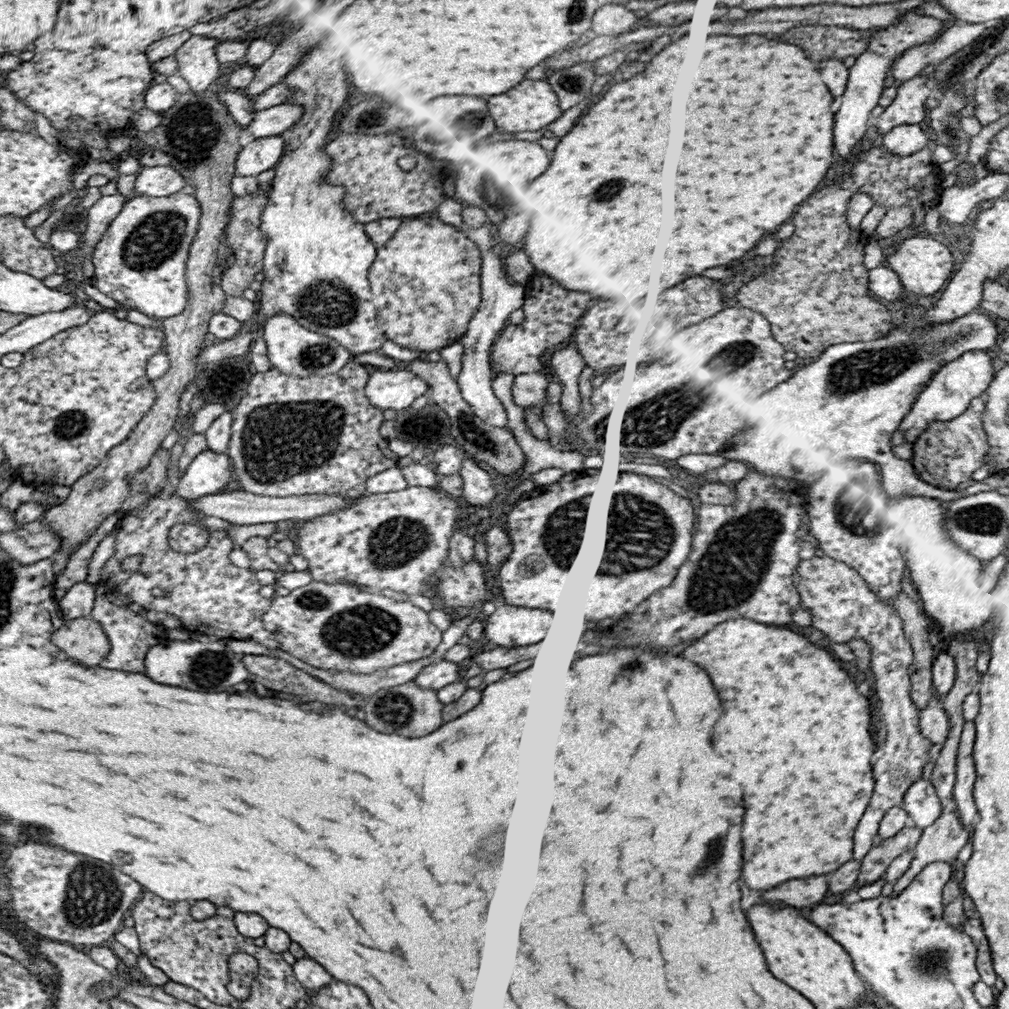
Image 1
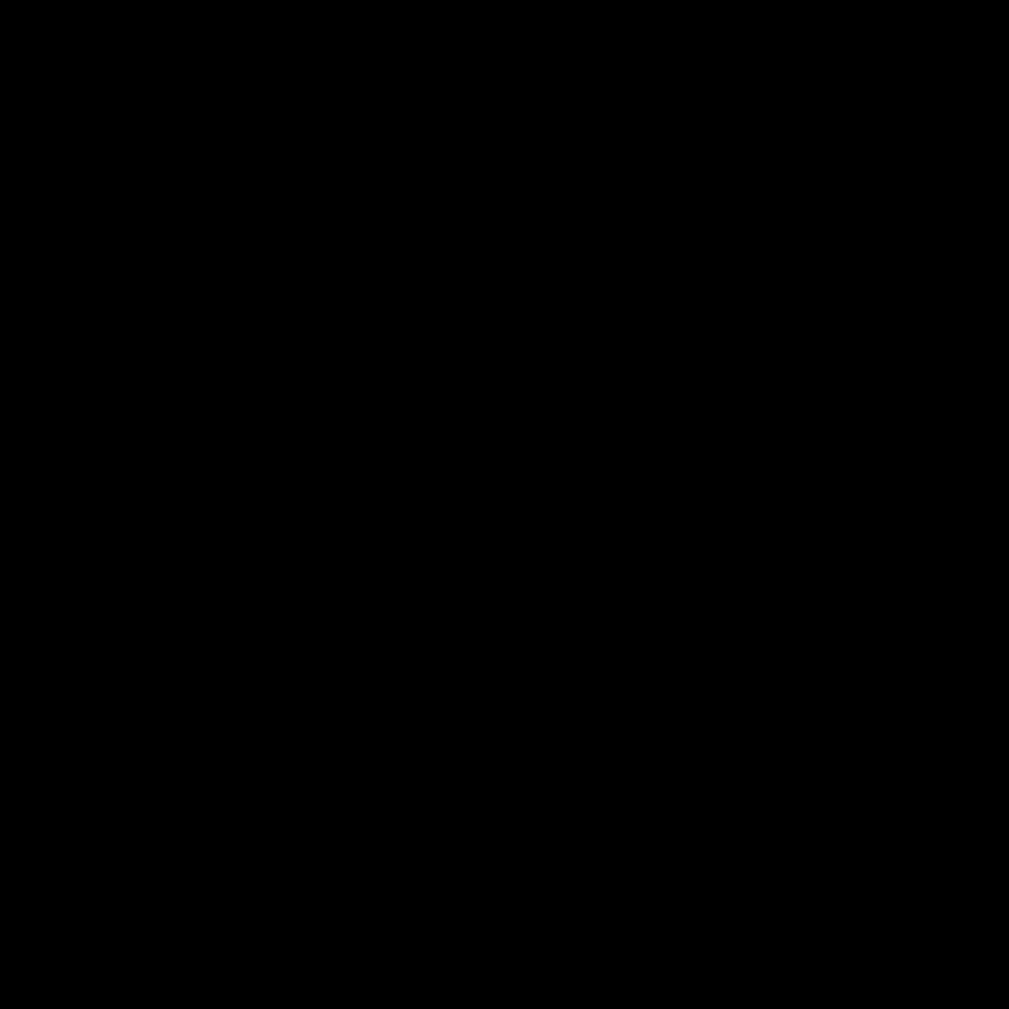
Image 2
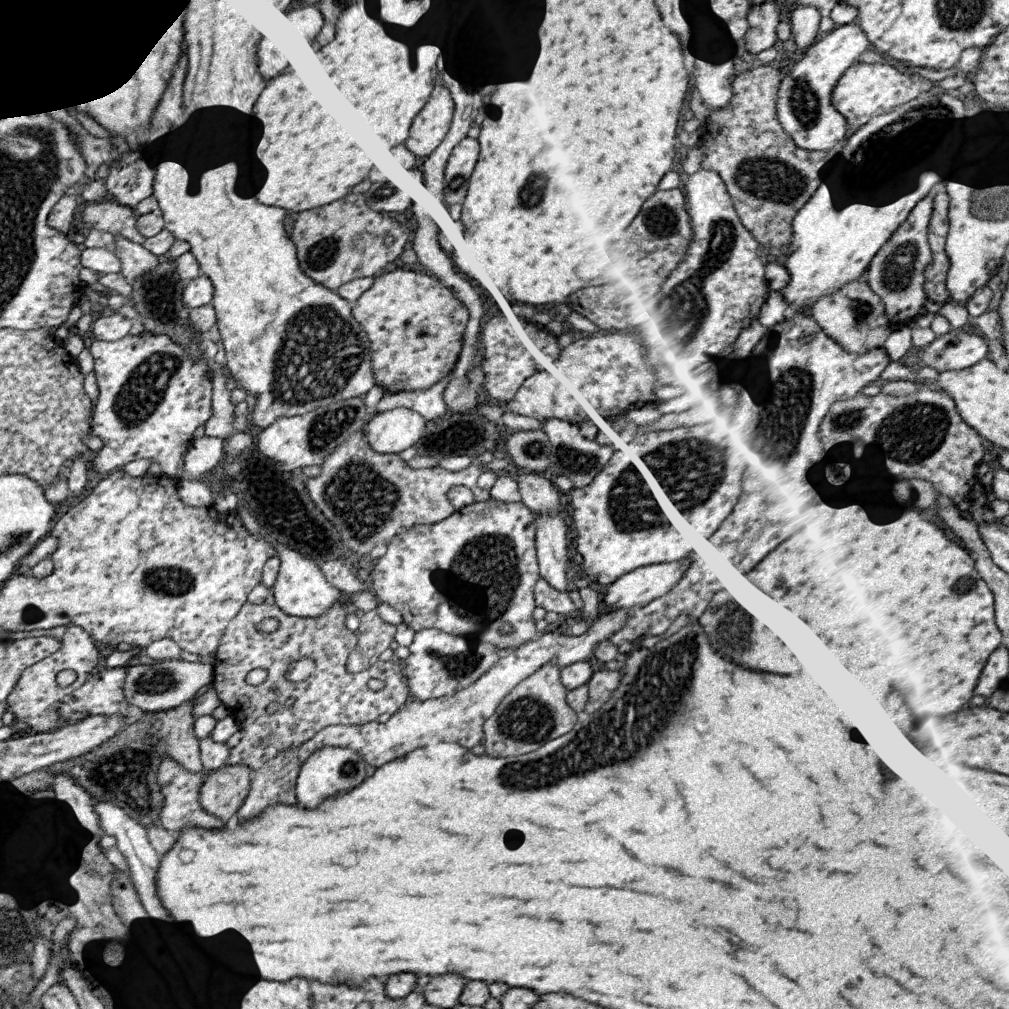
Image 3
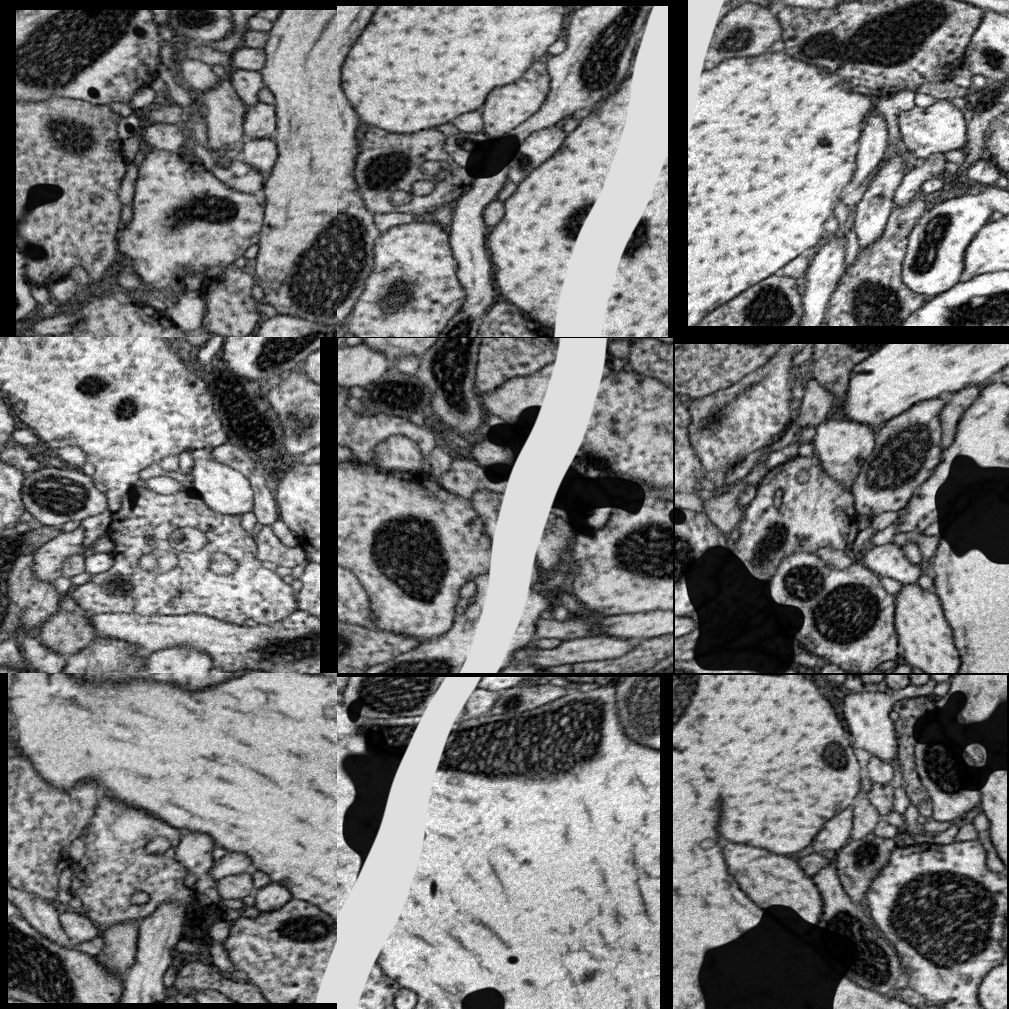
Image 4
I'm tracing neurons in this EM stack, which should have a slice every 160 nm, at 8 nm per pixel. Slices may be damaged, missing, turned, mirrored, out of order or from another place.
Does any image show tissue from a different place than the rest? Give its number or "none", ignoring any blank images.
none

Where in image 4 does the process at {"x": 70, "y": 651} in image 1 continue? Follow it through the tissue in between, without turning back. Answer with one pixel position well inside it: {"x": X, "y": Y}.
{"x": 69, "y": 632}

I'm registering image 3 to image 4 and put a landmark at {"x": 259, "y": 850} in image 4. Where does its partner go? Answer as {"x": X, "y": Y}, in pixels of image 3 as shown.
{"x": 474, "y": 951}

